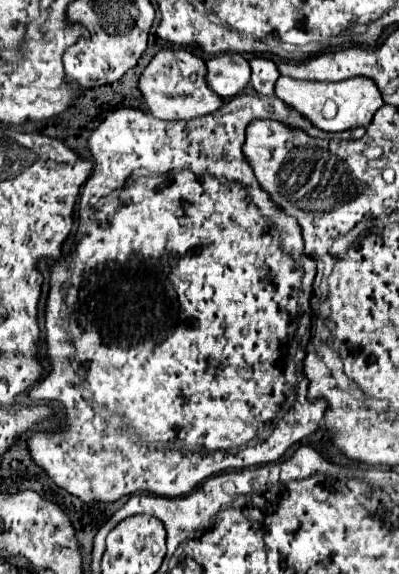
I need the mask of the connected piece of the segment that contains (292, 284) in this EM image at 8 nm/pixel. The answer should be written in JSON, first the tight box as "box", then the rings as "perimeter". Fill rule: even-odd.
{"box":[27,94,363,504],"perimeter":[[[239,94],[239,96],[231,98],[229,102],[225,102],[215,114],[201,116],[201,118],[195,118],[195,120],[189,120],[189,122],[165,122],[165,120],[157,120],[149,112],[143,112],[143,110],[137,110],[137,108],[119,108],[119,110],[111,112],[99,124],[99,128],[93,130],[93,134],[87,140],[87,148],[93,156],[93,172],[83,186],[83,194],[79,196],[79,222],[81,222],[81,226],[87,226],[87,228],[85,228],[85,232],[83,232],[83,236],[77,244],[75,260],[73,260],[71,270],[67,268],[65,262],[49,263],[51,274],[49,276],[49,296],[47,296],[47,306],[45,306],[45,340],[47,340],[47,354],[45,356],[51,364],[51,370],[27,394],[33,402],[59,400],[63,404],[63,412],[59,414],[59,418],[61,418],[59,430],[55,430],[55,432],[35,432],[27,438],[27,448],[29,448],[31,460],[39,468],[43,468],[45,474],[59,488],[77,496],[85,504],[115,502],[115,500],[119,500],[127,494],[133,494],[133,492],[153,492],[153,494],[159,494],[159,496],[175,498],[175,496],[189,494],[199,482],[203,482],[205,478],[209,478],[213,474],[277,462],[279,458],[283,458],[283,454],[295,442],[299,442],[301,438],[319,430],[319,424],[321,424],[321,420],[323,420],[323,416],[329,408],[325,398],[315,398],[313,402],[307,400],[307,394],[305,394],[307,388],[300,388],[308,386],[307,378],[303,378],[297,383],[297,369],[302,367],[305,358],[305,349],[297,349],[299,348],[297,346],[297,334],[295,334],[295,326],[293,326],[293,314],[297,314],[297,286],[301,286],[302,280],[301,290],[298,293],[300,313],[295,318],[295,323],[297,329],[300,327],[304,329],[309,325],[308,317],[305,316],[308,314],[313,316],[311,309],[309,311],[308,309],[310,308],[309,298],[313,293],[312,284],[316,275],[316,261],[304,252],[304,242],[301,238],[299,222],[293,216],[287,216],[285,212],[281,212],[281,208],[269,198],[269,194],[265,194],[261,190],[261,186],[259,186],[259,182],[253,174],[253,168],[243,160],[245,128],[253,120],[277,120],[277,122],[281,122],[289,128],[299,128],[313,138],[353,140],[353,138],[363,136],[363,128],[345,130],[341,134],[329,134],[329,132],[317,130],[315,126],[305,122],[305,118],[299,116],[295,110],[287,108],[277,96]],[[139,168],[145,168],[149,174],[131,180],[133,170],[139,170]],[[191,168],[207,168],[207,172],[199,174]],[[65,304],[67,304],[69,330],[73,330],[73,340],[69,340],[69,332],[67,332],[67,322],[65,322],[65,312],[63,312]],[[73,346],[75,346],[75,362],[85,366],[85,376],[83,376],[81,388],[87,390],[89,400],[83,398],[83,390],[75,384],[77,374],[73,370]],[[295,389],[299,394],[297,404],[289,406],[289,394],[295,394]]]}

